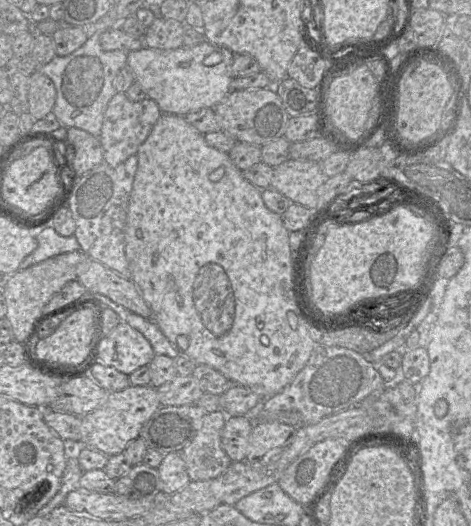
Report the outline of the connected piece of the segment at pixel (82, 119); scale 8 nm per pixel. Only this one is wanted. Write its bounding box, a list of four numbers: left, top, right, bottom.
[40,28,127,137]

